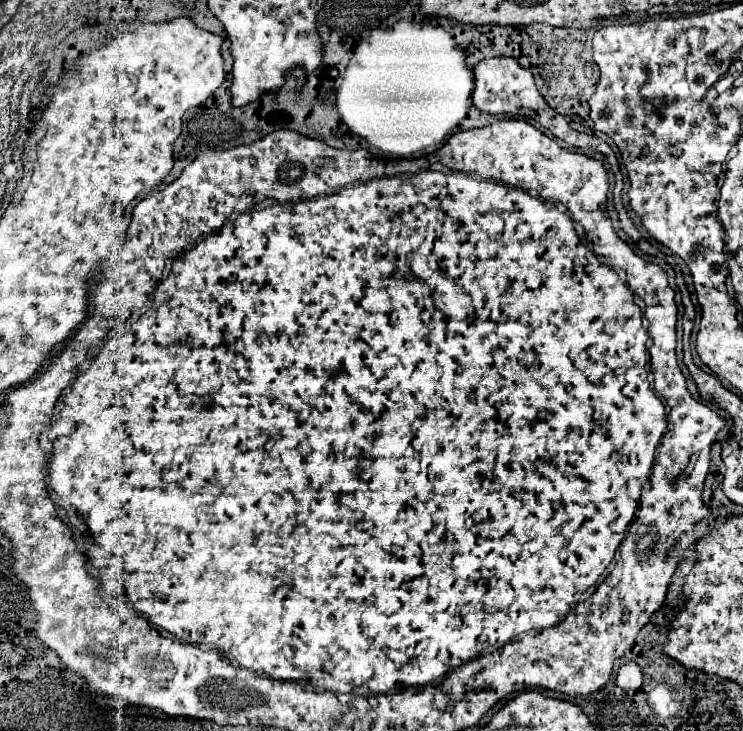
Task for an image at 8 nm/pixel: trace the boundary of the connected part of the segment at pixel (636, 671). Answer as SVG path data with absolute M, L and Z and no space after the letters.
M632 660L622 662L616 676L618 676L618 686L624 688L624 690L638 690L642 686L642 682L644 682L642 668Z

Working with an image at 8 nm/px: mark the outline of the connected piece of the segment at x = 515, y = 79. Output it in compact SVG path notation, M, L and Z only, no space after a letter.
M492 56L492 58L486 58L482 62L478 62L474 66L474 76L476 76L476 86L474 86L474 92L472 92L472 98L474 98L474 104L484 110L484 112L490 112L490 114L500 114L500 112L508 112L508 114L518 114L518 112L532 112L532 120L538 122L540 126L544 126L546 130L550 130L556 138L564 140L568 146L574 146L574 148L586 148L586 150L598 150L602 152L612 170L620 176L620 168L618 168L618 158L616 154L612 152L612 148L600 140L600 138L594 138L594 136L586 136L586 134L580 134L576 130L570 128L570 124L566 122L566 118L562 114L558 114L556 110L552 110L548 106L548 102L542 98L542 94L538 92L536 88L536 82L534 82L534 76L528 68L522 68L514 58L506 58L506 56Z

